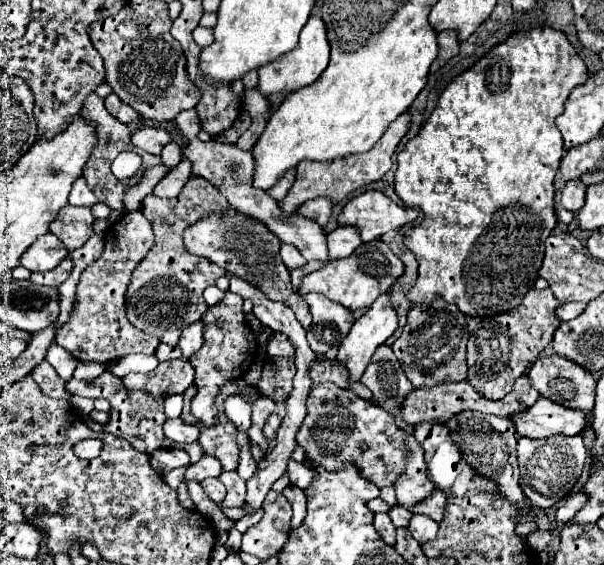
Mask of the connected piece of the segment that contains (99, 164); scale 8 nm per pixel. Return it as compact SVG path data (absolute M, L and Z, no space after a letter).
M90 93L90 97L84 101L84 111L82 115L92 121L96 125L96 133L98 133L98 143L92 151L92 157L84 169L84 179L90 187L90 191L98 197L98 201L106 203L110 209L114 211L124 211L124 193L120 193L120 187L118 187L118 179L112 175L110 171L110 163L116 159L116 155L120 151L136 151L136 147L130 143L130 131L124 123L120 123L116 117L112 117L108 113L108 109L104 107L104 99L98 97L96 93Z

